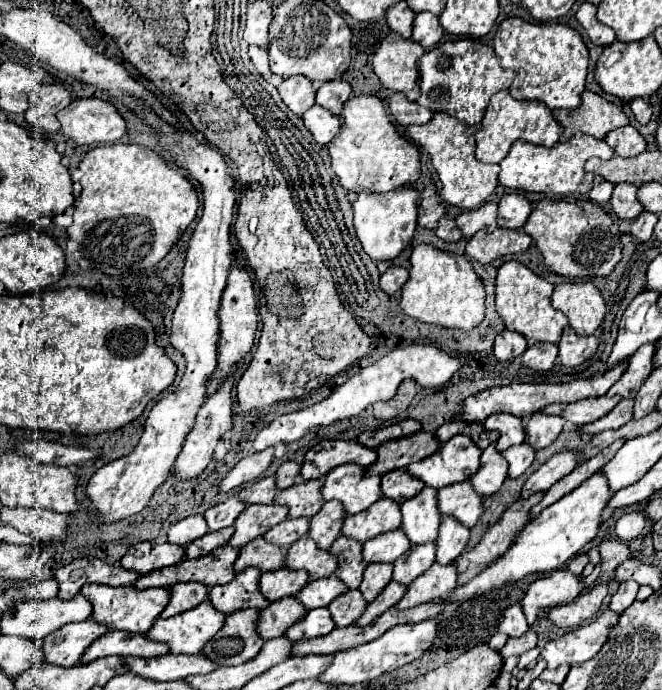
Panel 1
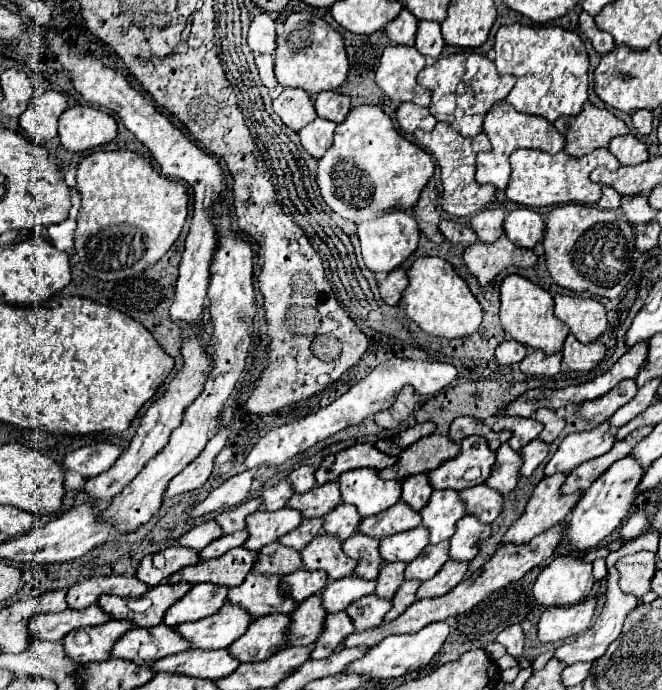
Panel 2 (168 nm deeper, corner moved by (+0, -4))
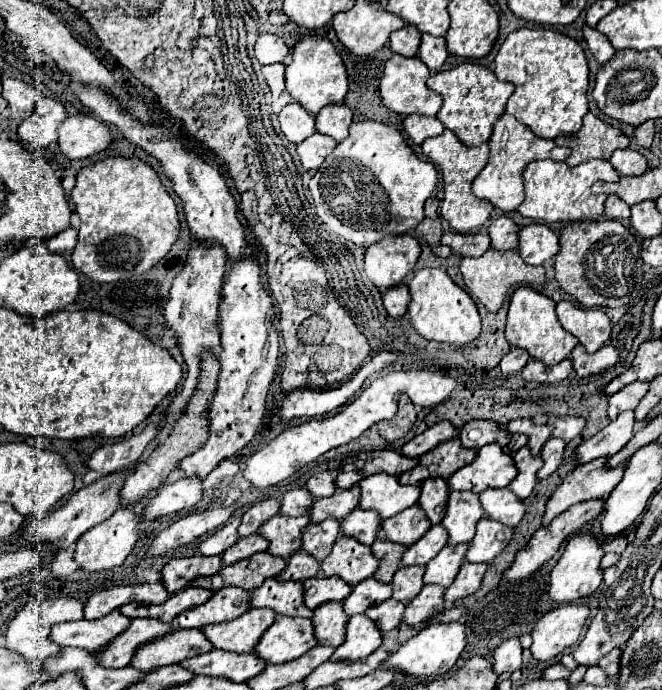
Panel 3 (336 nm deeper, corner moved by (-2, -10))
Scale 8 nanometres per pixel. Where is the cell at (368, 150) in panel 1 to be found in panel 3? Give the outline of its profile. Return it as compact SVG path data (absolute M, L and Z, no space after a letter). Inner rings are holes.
M344 103L326 105L316 115L318 133L330 135L338 143L344 139L310 179L310 193L320 219L330 231L362 247L378 243L386 235L412 233L424 219L426 199L436 189L436 167L430 161L420 161L394 127L376 121L360 121L352 123L352 127L350 123L352 111Z

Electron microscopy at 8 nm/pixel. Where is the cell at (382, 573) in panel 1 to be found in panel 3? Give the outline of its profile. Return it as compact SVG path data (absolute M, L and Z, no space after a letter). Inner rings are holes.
M400 567L392 579L394 587L394 599L400 603L410 603L418 595L418 591L424 587L422 581L424 567Z

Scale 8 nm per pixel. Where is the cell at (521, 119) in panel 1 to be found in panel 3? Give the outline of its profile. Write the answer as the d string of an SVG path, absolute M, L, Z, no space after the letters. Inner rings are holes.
M504 113L496 121L494 133L488 141L488 147L490 147L490 161L480 171L480 175L474 179L472 191L478 199L488 201L502 211L516 211L518 205L524 201L524 181L522 181L524 165L538 161L538 159L566 161L568 155L570 155L568 147L556 147L554 141L536 137L532 131L528 131L528 127L524 127L516 117L512 117L508 113Z

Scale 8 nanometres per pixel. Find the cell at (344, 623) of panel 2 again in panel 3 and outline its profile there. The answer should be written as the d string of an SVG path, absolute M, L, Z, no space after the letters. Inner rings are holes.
M354 615L348 621L346 641L334 651L332 661L356 661L374 653L382 645L382 633L366 615Z

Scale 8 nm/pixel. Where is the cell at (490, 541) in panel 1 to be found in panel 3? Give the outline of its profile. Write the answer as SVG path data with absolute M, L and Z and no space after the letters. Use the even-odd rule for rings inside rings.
M594 459L590 463L578 465L550 497L542 525L548 525L556 515L576 503L608 497L612 493L612 487L620 483L620 475L624 475L624 463L614 469L606 467L606 463L608 459Z

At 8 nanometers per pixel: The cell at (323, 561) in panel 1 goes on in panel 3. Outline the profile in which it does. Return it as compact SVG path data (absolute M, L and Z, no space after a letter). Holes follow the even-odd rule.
M340 537L332 553L322 561L320 575L324 577L340 577L348 585L356 585L368 577L372 577L378 569L378 559L372 555L370 545L362 545L352 537Z

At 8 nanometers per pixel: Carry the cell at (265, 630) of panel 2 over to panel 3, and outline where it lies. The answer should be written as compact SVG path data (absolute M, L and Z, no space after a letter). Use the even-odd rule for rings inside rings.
M278 617L276 623L262 635L256 653L266 663L286 663L302 657L316 647L314 625L304 617Z

